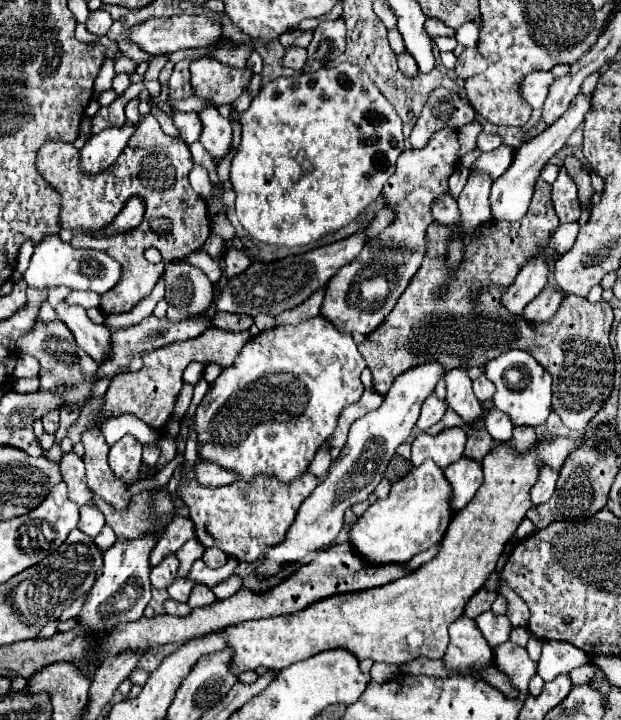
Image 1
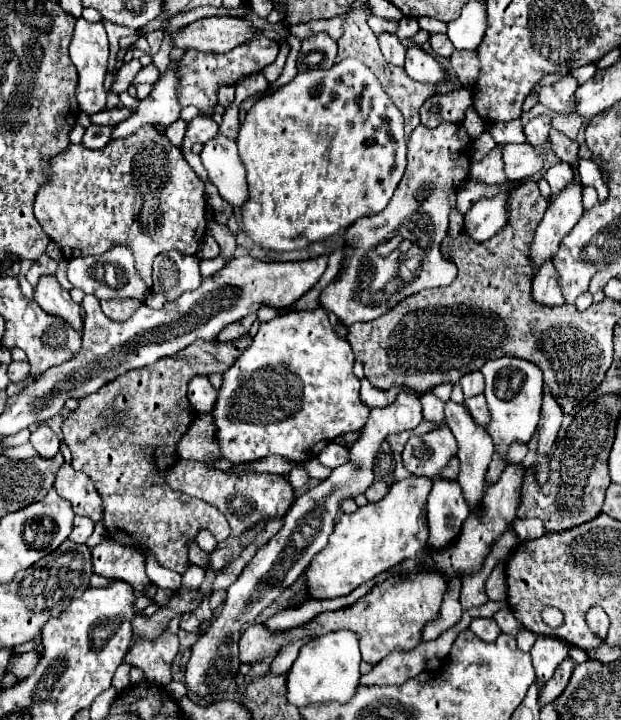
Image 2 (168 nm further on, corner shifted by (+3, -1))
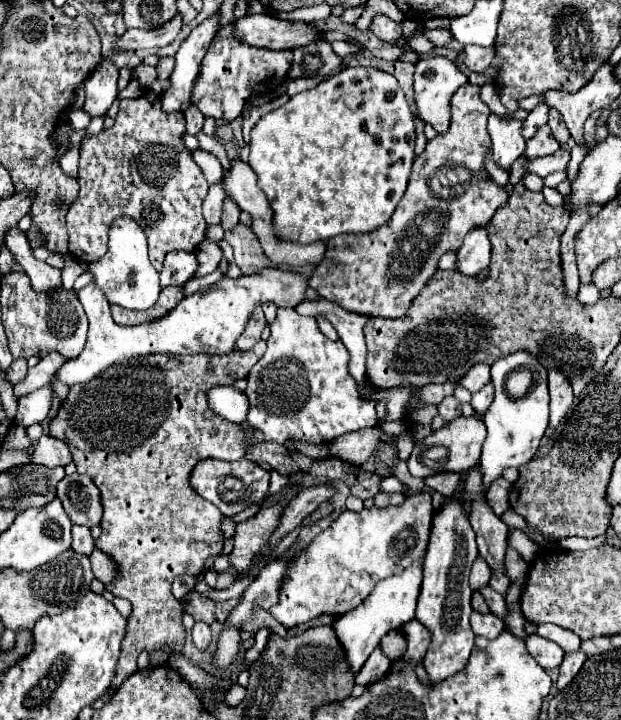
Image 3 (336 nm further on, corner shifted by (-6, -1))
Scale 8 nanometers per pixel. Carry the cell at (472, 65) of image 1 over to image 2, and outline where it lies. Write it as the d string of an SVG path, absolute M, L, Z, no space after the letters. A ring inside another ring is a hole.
M455 51L449 57L449 61L451 61L451 69L455 71L459 83L463 87L471 87L481 71L477 51Z

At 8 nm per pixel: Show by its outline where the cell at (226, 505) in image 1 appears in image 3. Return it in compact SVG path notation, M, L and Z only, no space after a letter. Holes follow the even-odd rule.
M246 457L232 463L222 459L204 459L194 467L190 477L190 485L194 487L194 491L210 503L214 503L224 515L236 515L244 511L248 505L260 501L268 491L268 481L270 473Z

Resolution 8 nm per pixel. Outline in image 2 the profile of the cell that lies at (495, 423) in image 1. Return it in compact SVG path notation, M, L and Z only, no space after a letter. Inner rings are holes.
M475 395L471 399L465 399L465 405L479 425L489 425L491 423L491 413L487 409L487 401L485 401L483 395Z

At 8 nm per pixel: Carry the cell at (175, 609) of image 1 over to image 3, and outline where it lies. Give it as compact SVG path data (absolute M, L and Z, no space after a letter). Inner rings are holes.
M196 623L192 629L192 639L194 639L194 645L200 651L204 651L210 645L210 627L204 623Z

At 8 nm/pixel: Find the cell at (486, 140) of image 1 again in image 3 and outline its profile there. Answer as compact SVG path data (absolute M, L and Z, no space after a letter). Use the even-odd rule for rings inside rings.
M542 103L534 111L530 111L528 117L524 119L524 127L522 127L524 139L530 139L542 125L546 125L546 121L548 121L548 105Z

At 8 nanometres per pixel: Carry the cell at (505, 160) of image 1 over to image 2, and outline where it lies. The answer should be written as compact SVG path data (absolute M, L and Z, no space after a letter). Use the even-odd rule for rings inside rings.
M529 143L503 145L501 153L505 163L505 175L509 181L523 181L527 177L533 177L543 167L541 155L537 155Z

